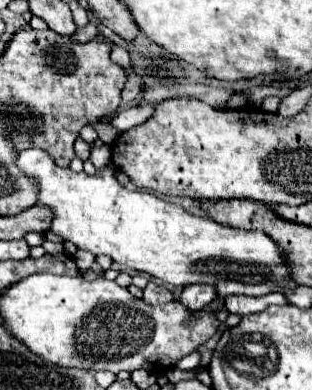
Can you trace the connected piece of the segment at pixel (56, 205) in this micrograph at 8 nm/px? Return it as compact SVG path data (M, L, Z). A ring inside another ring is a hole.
M36 149L22 151L16 163L24 175L38 179L38 203L54 211L50 231L64 237L64 241L72 241L78 249L108 255L122 267L148 273L176 287L190 283L214 285L218 279L284 287L292 279L282 247L264 231L224 227L208 217L192 215L180 205L168 203L152 193L126 189L108 167L100 175L74 173L72 169L56 167L44 151Z

